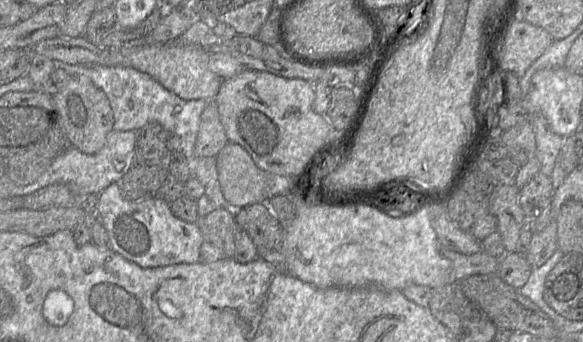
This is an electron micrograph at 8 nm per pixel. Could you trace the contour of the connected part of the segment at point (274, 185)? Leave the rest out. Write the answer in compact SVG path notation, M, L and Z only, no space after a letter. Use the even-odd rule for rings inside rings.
M228 142L217 157L217 171L221 189L231 209L242 209L254 203L288 193L294 176L282 176L261 170L249 153L239 144Z

